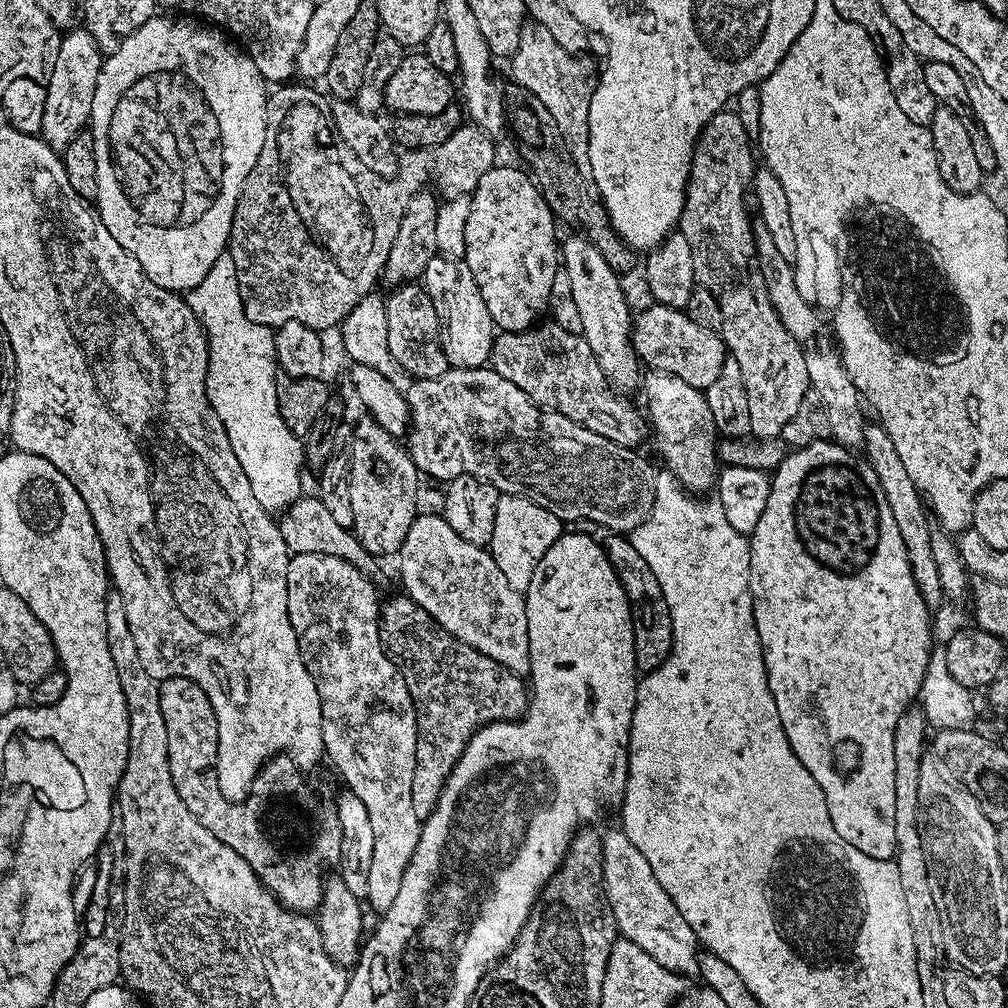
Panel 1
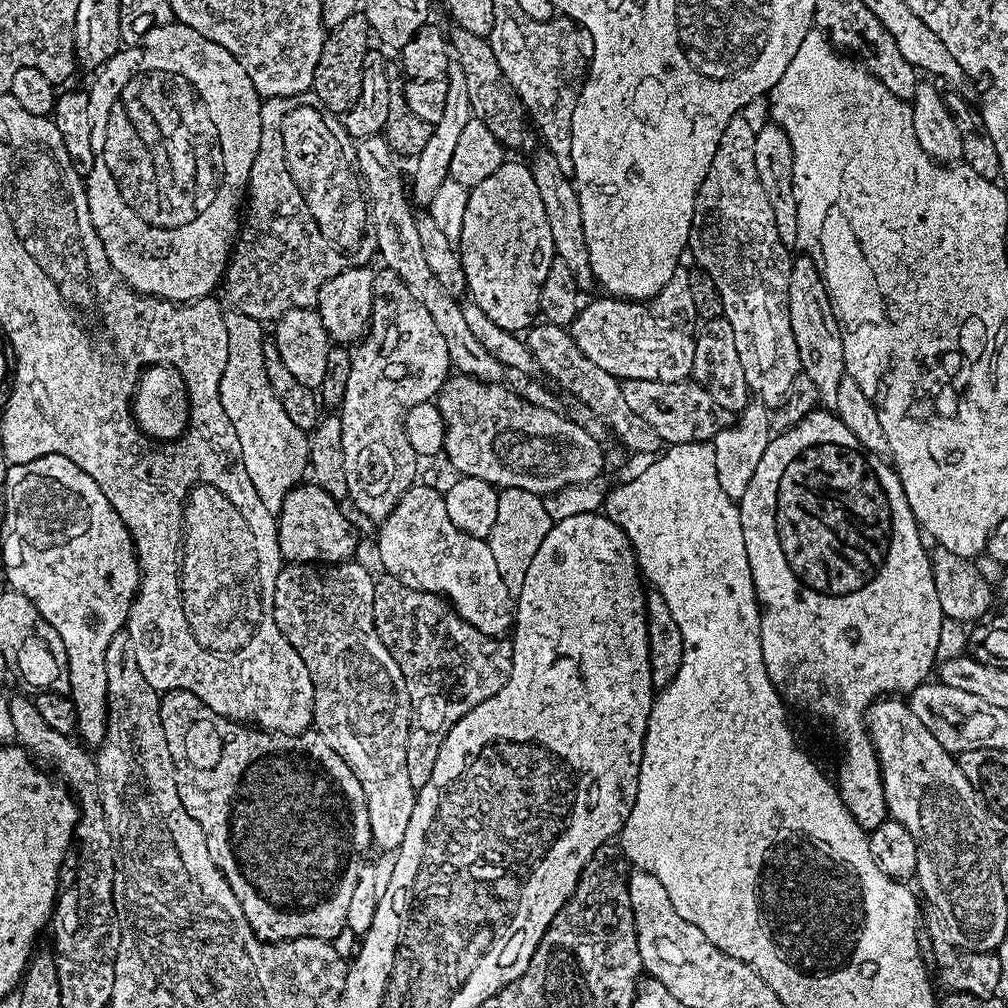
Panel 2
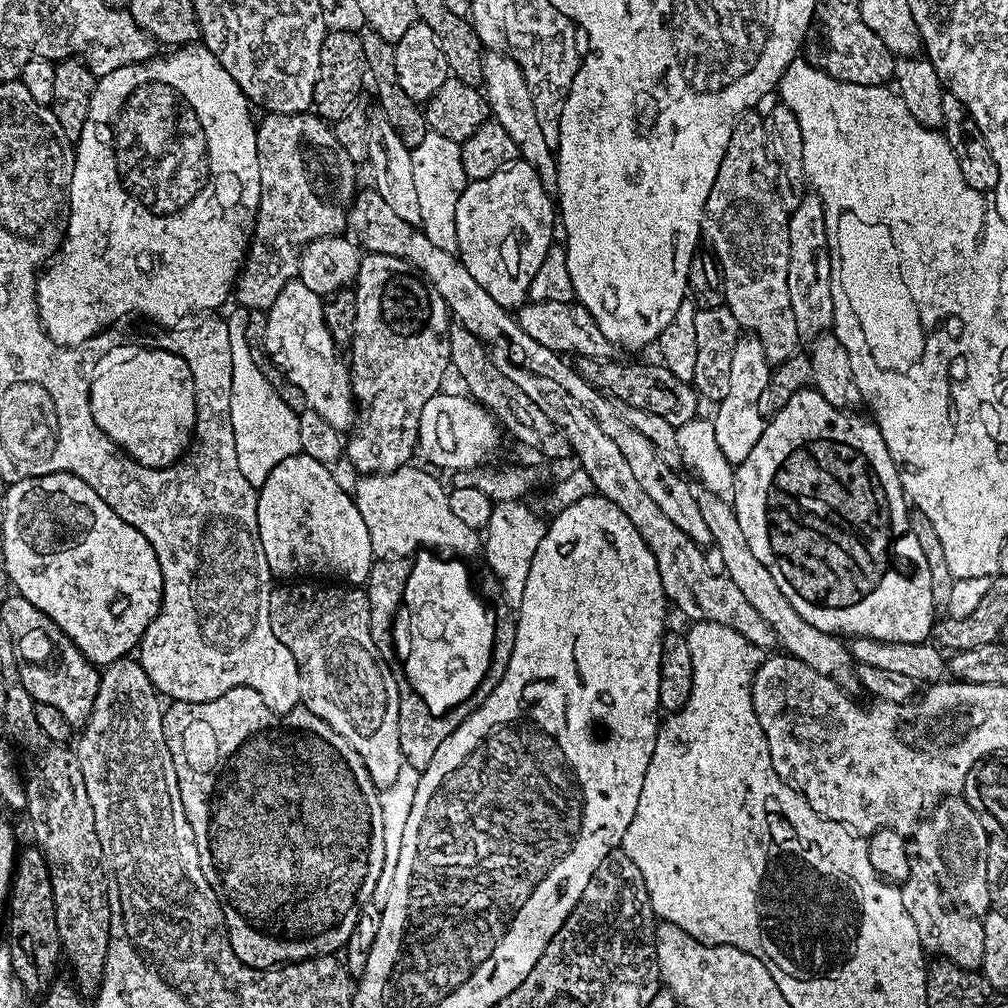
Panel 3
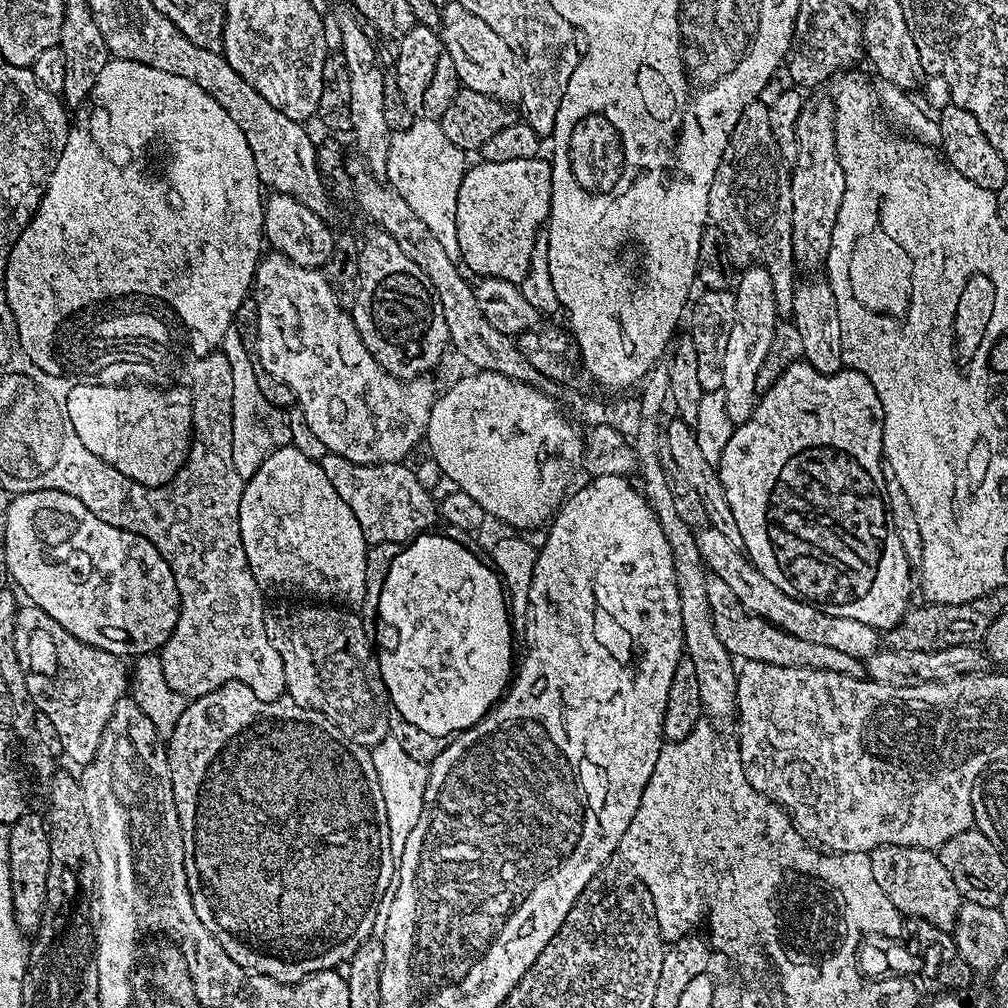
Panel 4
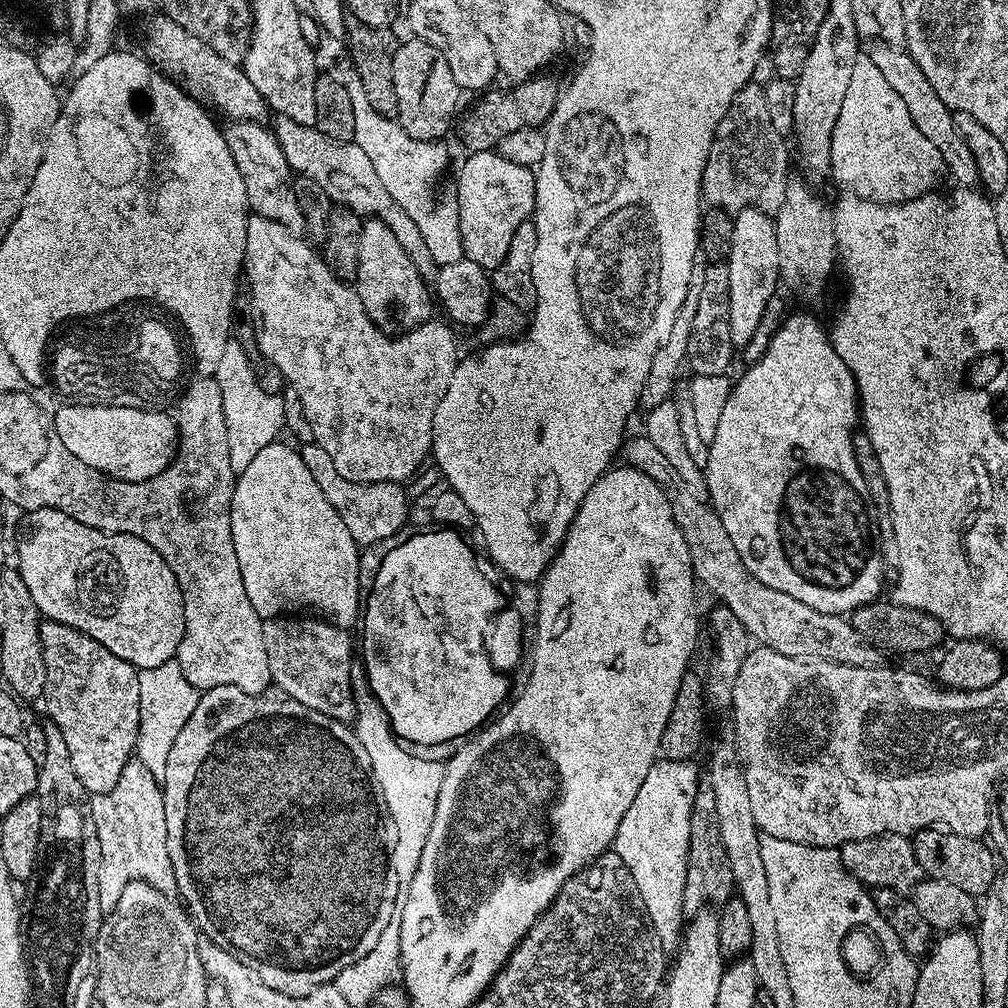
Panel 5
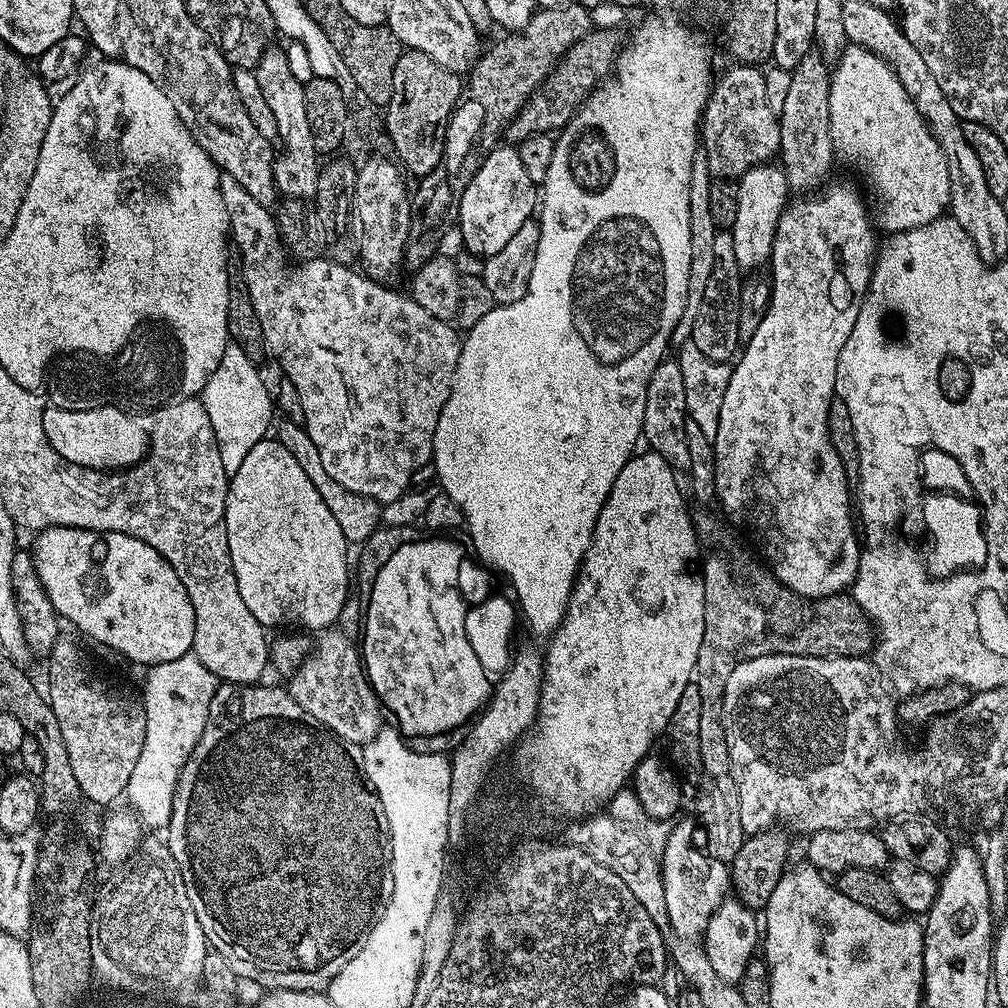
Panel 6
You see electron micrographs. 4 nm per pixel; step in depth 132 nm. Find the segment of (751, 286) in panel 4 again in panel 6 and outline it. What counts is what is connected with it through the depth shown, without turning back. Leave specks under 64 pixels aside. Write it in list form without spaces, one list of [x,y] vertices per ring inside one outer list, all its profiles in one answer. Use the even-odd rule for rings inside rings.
[[[775,163],[759,164],[758,167],[752,168],[739,177],[735,189],[737,213],[730,231],[738,266],[741,270],[760,268],[763,264],[765,267],[772,259],[772,243],[776,237],[776,226],[780,221],[780,214],[790,200],[786,174],[784,169]]]

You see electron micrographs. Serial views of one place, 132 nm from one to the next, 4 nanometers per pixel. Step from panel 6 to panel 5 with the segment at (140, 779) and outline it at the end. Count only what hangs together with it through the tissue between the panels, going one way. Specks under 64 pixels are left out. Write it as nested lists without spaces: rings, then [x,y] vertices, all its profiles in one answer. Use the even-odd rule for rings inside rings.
[[[175,659],[167,660],[162,666],[139,669],[139,674],[140,733],[136,739],[134,754],[142,762],[142,766],[146,766],[149,774],[160,782],[168,774],[170,746],[174,746],[175,738],[200,701],[201,689],[186,682],[186,674],[182,674],[182,666],[178,666]]]

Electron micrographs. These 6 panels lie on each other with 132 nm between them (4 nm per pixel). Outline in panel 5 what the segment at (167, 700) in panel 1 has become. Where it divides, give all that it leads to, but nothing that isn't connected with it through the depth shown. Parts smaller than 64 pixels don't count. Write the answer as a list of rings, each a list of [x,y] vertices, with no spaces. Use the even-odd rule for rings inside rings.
[[[214,686],[213,688],[203,689],[200,693],[200,701],[194,706],[194,711],[190,714],[189,721],[182,726],[181,733],[174,740],[174,746],[170,746],[170,758],[168,759],[168,774],[166,777],[166,785],[163,789],[164,808],[166,810],[166,846],[170,854],[170,862],[174,866],[174,874],[176,875],[176,892],[179,899],[186,905],[187,911],[190,913],[197,929],[207,939],[214,941],[219,948],[226,950],[230,954],[234,954],[246,966],[250,966],[250,970],[254,970],[254,974],[258,978],[262,978],[262,982],[266,986],[270,986],[270,990],[278,990],[278,994],[286,994],[287,996],[305,996],[310,994],[316,988],[321,988],[323,984],[331,984],[335,981],[338,974],[342,974],[342,970],[346,966],[350,966],[354,962],[358,962],[358,958],[366,958],[366,954],[370,954],[370,950],[374,950],[374,945],[378,943],[378,938],[382,935],[382,930],[386,930],[386,926],[394,918],[394,909],[398,904],[398,896],[396,900],[397,889],[395,887],[388,888],[388,880],[390,884],[390,857],[394,850],[394,838],[396,831],[394,830],[394,822],[390,818],[390,810],[386,806],[384,796],[380,792],[376,779],[372,777],[372,767],[370,766],[370,757],[367,756],[366,750],[362,750],[361,742],[358,742],[353,729],[349,727],[345,721],[335,720],[326,714],[322,714],[318,710],[310,710],[306,706],[302,706],[302,702],[298,702],[294,698],[290,698],[285,692],[279,690],[269,690],[260,694],[246,694],[246,690],[238,690],[238,686]],[[216,740],[216,752],[212,752],[212,760],[208,760],[208,764],[204,764],[204,780],[198,778],[198,766],[204,760],[206,748],[210,748],[210,744]]]

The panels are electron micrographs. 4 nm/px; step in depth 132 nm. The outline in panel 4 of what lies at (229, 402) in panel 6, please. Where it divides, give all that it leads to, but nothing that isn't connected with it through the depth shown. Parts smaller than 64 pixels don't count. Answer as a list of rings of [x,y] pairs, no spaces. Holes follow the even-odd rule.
[[[236,327],[228,329],[224,335],[222,350],[230,362],[230,370],[234,374],[234,394],[232,395],[232,449],[234,450],[234,470],[242,479],[249,480],[262,466],[262,462],[276,448],[283,448],[289,443],[288,422],[285,413],[276,408],[258,390],[256,381],[257,365],[253,353],[242,346],[242,338]]]

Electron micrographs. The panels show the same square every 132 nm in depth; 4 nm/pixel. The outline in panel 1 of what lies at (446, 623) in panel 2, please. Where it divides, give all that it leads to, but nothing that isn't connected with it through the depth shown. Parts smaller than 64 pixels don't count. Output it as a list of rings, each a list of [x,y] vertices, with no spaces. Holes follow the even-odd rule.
[[[399,594],[386,599],[380,605],[380,641],[384,653],[394,662],[402,674],[416,708],[416,761],[414,762],[414,782],[410,782],[410,798],[414,805],[414,814],[423,822],[438,802],[448,776],[454,770],[458,758],[464,753],[468,739],[487,724],[496,720],[519,720],[528,711],[530,688],[525,677],[518,672],[511,672],[502,662],[494,662],[486,654],[466,646],[454,638],[422,606],[418,606],[407,594]],[[432,652],[436,655],[436,668],[432,668]]]

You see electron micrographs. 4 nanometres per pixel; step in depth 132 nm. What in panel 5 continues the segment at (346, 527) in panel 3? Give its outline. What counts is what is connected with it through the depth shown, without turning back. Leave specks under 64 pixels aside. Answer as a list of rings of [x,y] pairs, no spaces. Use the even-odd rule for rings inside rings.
[[[277,442],[270,446],[265,446],[262,451],[250,461],[250,466],[242,470],[236,477],[234,494],[230,502],[230,530],[232,531],[232,545],[234,554],[238,558],[238,566],[242,570],[242,586],[246,586],[246,598],[250,598],[250,606],[261,618],[275,618],[285,614],[311,614],[328,623],[352,630],[357,627],[360,618],[360,553],[361,549],[354,542],[350,530],[346,530],[346,522],[338,518],[338,510],[330,506],[326,494],[318,487],[318,482],[314,482],[314,474],[310,474],[306,462],[302,462],[299,451],[288,444]]]

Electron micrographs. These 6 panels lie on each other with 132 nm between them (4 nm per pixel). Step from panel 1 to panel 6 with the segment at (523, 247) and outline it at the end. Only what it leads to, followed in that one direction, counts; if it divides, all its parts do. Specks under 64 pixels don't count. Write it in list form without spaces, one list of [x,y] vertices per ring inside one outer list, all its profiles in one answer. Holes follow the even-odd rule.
[[[497,146],[480,162],[480,168],[470,178],[464,193],[460,195],[458,227],[464,247],[470,253],[487,258],[498,254],[506,242],[510,242],[522,222],[533,219],[538,208],[538,188],[533,184],[522,158],[518,158],[516,148]]]

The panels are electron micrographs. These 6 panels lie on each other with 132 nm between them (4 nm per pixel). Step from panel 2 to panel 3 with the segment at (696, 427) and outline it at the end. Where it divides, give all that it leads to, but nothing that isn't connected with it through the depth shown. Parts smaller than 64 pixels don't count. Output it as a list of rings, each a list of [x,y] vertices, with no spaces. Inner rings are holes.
[[[579,356],[574,367],[580,376],[603,392],[606,396],[618,401],[621,405],[646,409],[657,414],[670,425],[680,428],[698,415],[699,395],[695,387],[686,380],[675,378],[663,364],[622,364],[615,360],[601,360],[599,357]]]

